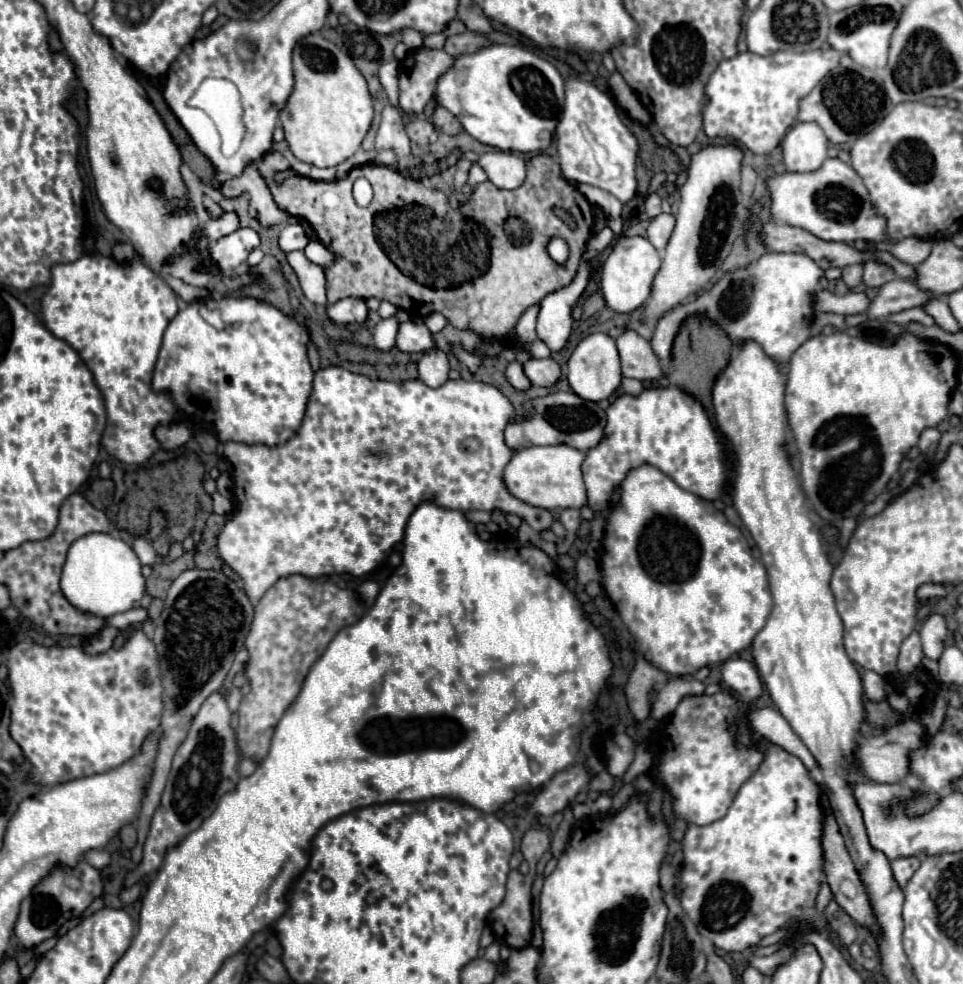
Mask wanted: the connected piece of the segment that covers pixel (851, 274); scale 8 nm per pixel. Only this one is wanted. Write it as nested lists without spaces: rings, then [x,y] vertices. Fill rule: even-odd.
[[[847,265],[843,267],[843,281],[849,289],[857,287],[861,283],[861,277],[863,277],[863,265]]]

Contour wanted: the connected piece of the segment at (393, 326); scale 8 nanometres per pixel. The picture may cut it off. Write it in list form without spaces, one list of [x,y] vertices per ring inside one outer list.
[[[389,317],[389,319],[381,319],[379,325],[375,327],[373,331],[373,337],[375,337],[375,347],[381,349],[381,351],[389,351],[393,345],[395,345],[395,337],[397,337],[397,327],[399,327],[399,321],[397,317]]]

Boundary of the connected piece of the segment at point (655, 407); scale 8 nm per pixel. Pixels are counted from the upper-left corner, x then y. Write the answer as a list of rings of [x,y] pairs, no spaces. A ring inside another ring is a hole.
[[[677,387],[645,389],[639,397],[621,395],[607,409],[607,429],[599,447],[587,451],[583,481],[591,509],[605,509],[613,489],[625,475],[643,463],[651,463],[669,475],[681,489],[715,501],[727,473],[727,449],[717,437],[703,405]]]

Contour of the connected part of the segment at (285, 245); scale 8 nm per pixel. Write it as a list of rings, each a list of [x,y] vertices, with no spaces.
[[[285,225],[279,235],[279,247],[283,251],[303,251],[309,243],[309,237],[303,229],[303,225]]]

